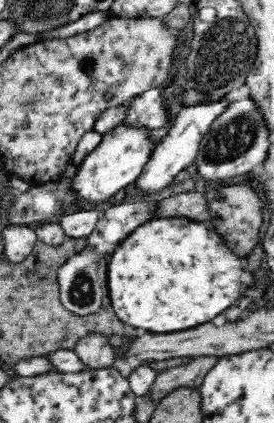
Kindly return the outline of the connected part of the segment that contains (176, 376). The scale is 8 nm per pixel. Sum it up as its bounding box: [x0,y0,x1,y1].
[149,355,220,401]

